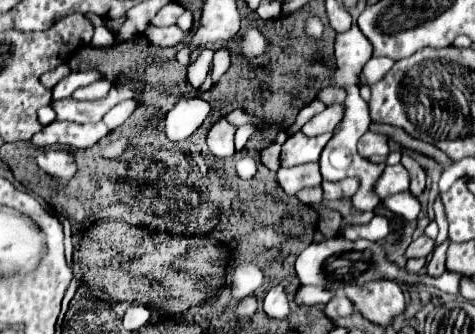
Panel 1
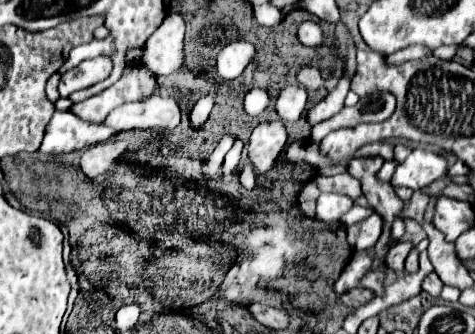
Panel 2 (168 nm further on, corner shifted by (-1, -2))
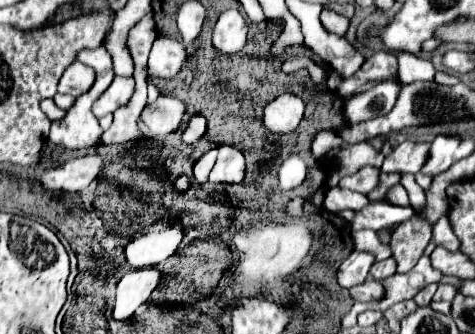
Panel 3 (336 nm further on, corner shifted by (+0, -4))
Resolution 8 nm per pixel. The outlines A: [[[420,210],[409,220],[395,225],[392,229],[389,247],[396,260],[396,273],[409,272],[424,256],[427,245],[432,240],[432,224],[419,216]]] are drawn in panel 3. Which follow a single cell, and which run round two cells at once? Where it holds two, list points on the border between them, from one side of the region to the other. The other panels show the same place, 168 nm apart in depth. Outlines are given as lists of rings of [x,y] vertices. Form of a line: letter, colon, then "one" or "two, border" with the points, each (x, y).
A: one

